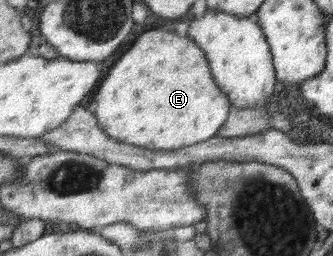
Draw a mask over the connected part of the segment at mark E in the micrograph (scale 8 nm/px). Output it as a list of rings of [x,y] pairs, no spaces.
[[[152,29],[152,31],[148,31],[148,33],[144,33],[144,35],[140,35],[136,39],[136,43],[132,45],[132,49],[128,53],[124,53],[120,57],[120,61],[116,61],[116,65],[110,69],[110,73],[102,81],[101,87],[98,88],[98,93],[95,93],[94,99],[97,106],[93,114],[96,116],[98,125],[107,136],[110,135],[110,137],[118,139],[122,143],[130,143],[130,145],[138,145],[138,147],[146,147],[146,149],[154,150],[188,148],[189,145],[200,144],[201,141],[209,140],[211,137],[217,135],[217,132],[220,131],[228,119],[229,112],[232,110],[229,97],[219,88],[213,77],[212,69],[207,62],[205,53],[197,46],[197,42],[188,35],[178,37],[178,34],[174,35],[174,33],[166,33],[166,31],[162,33],[160,29]]]

